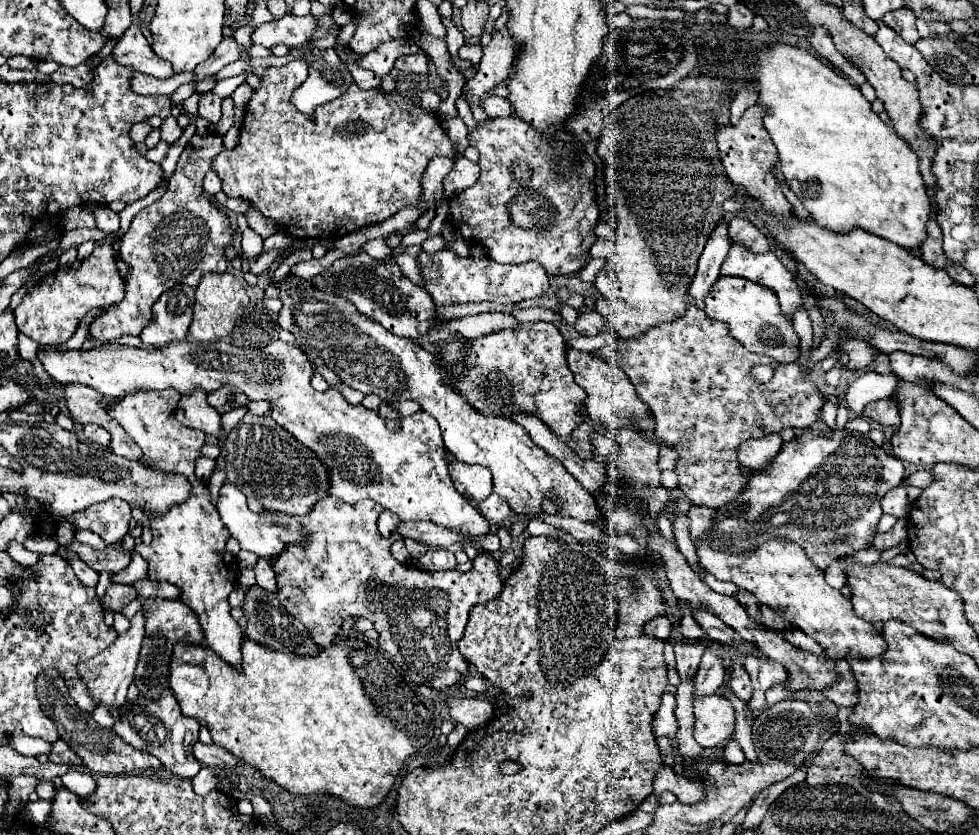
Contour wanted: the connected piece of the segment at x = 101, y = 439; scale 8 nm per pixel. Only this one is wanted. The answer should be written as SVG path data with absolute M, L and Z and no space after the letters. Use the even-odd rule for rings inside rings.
M87 425L87 427L83 427L83 433L85 433L85 437L89 441L93 441L93 443L97 443L101 447L107 447L109 441L111 441L111 435L99 425Z

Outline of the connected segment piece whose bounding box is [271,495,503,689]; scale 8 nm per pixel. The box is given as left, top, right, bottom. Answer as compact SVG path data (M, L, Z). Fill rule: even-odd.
M333 495L321 499L305 517L299 521L313 531L305 549L291 545L283 555L279 555L271 567L277 575L279 585L279 601L285 609L297 617L311 631L311 638L322 647L329 647L339 633L343 621L349 615L361 615L373 621L381 649L393 657L393 661L405 671L411 679L411 685L427 685L433 689L447 689L463 683L463 675L469 673L469 663L459 655L457 641L463 637L465 625L469 621L469 611L485 601L497 599L503 591L503 581L499 577L499 569L493 557L479 555L469 573L461 571L421 571L407 563L397 563L389 553L391 537L383 537L377 531L377 517L383 511L379 503L369 499L359 501L355 505L343 503Z

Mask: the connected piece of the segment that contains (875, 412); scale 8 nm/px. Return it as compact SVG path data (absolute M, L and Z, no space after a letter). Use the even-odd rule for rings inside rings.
M895 395L869 403L863 409L863 415L867 415L871 421L875 421L875 423L879 423L883 427L891 427L893 431L897 431L897 427L901 423L899 421L899 407L897 407Z

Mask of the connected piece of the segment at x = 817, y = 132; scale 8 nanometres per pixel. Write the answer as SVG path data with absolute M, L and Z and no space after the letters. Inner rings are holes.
M775 45L767 51L753 53L751 67L747 69L759 83L761 93L757 103L769 111L765 115L765 129L779 151L781 173L809 215L823 229L835 233L847 233L857 227L889 239L911 253L919 251L927 237L931 213L927 185L919 173L919 157L893 127L885 125L879 115L871 111L871 103L861 91L811 53L791 45Z

